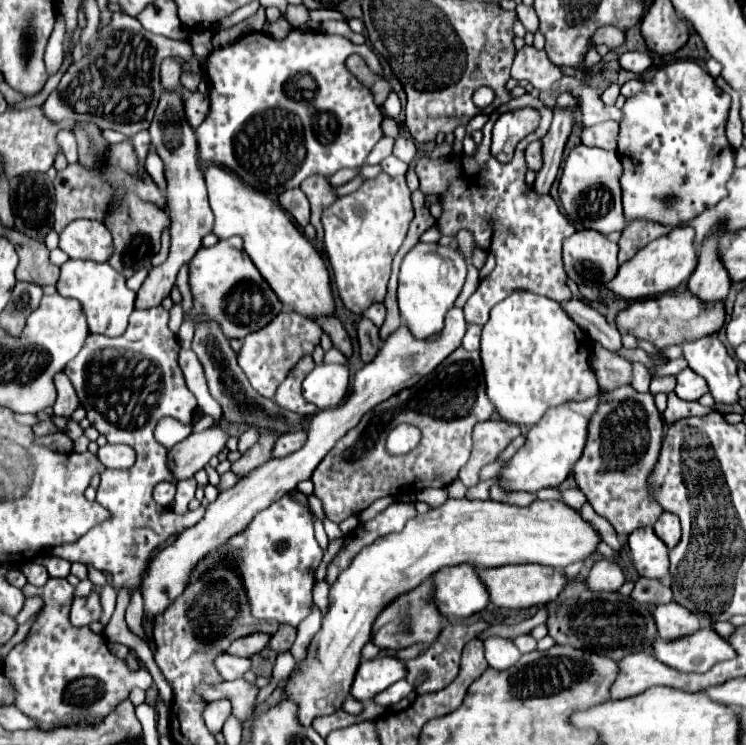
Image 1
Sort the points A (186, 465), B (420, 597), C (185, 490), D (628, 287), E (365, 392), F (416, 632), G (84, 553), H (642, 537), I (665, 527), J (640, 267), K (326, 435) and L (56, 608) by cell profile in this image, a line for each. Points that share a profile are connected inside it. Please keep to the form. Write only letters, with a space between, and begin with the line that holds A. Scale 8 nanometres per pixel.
A
B F
C
D J
E K
G
H
I
L

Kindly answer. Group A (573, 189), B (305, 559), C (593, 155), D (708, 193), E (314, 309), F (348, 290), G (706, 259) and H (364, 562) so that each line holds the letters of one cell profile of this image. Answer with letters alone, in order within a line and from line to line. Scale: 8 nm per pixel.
A C
B
D
E
F
G
H

